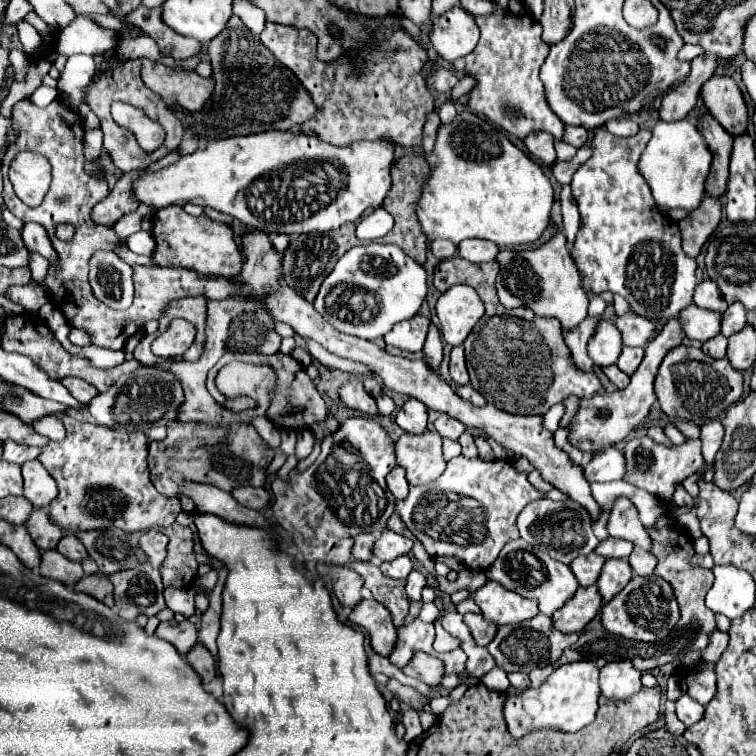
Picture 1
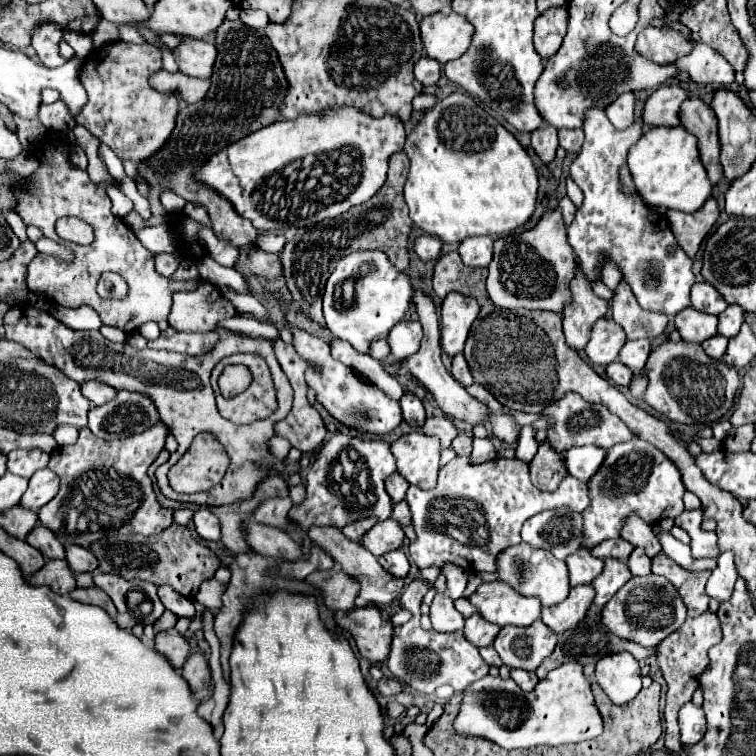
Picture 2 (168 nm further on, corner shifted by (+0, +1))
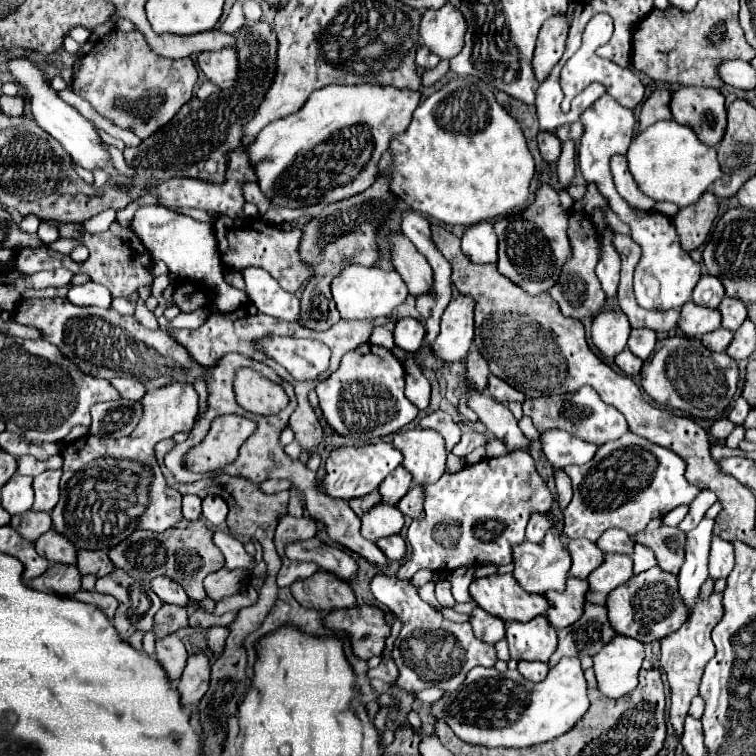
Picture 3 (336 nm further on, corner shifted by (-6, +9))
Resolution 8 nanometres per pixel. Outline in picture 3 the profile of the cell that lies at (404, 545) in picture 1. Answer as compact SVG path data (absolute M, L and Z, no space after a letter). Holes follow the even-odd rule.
M378 503L376 509L370 509L362 515L362 535L368 541L378 541L380 537L396 535L404 527L404 515L394 505Z

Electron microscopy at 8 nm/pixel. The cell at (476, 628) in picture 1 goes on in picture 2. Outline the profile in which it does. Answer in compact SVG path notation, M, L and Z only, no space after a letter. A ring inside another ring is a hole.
M474 613L472 617L466 619L466 627L464 627L464 635L466 639L476 645L476 647L488 647L492 645L492 641L496 639L500 627L494 623L488 623L480 617L480 613Z

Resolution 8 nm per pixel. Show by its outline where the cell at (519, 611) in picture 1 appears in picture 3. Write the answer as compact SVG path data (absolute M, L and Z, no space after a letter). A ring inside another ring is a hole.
M510 573L478 577L470 585L470 593L484 611L502 621L526 623L548 611L546 597L526 593Z

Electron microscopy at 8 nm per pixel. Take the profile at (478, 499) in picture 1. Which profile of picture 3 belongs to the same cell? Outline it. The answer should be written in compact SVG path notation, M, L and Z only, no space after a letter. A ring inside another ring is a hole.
M516 451L512 455L482 459L476 465L466 465L458 473L444 473L440 481L426 485L424 499L424 519L414 519L408 527L408 541L412 553L400 565L396 579L410 579L418 569L430 571L454 571L458 567L476 567L482 563L508 565L512 561L512 547L524 541L524 529L532 511L550 509L554 495L548 491L544 479L536 473L534 459L526 451Z

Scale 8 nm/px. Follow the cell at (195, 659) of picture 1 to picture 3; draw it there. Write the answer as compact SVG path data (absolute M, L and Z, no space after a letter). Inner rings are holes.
M198 653L188 657L188 665L176 685L182 705L196 705L202 695L208 691L210 683L210 663L208 657Z

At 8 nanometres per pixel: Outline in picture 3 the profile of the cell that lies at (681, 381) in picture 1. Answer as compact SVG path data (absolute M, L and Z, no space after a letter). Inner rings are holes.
M678 335L658 341L654 355L644 361L640 375L644 391L656 403L704 419L714 419L724 413L736 397L738 387L738 363L734 359L726 353L708 351L698 339Z

